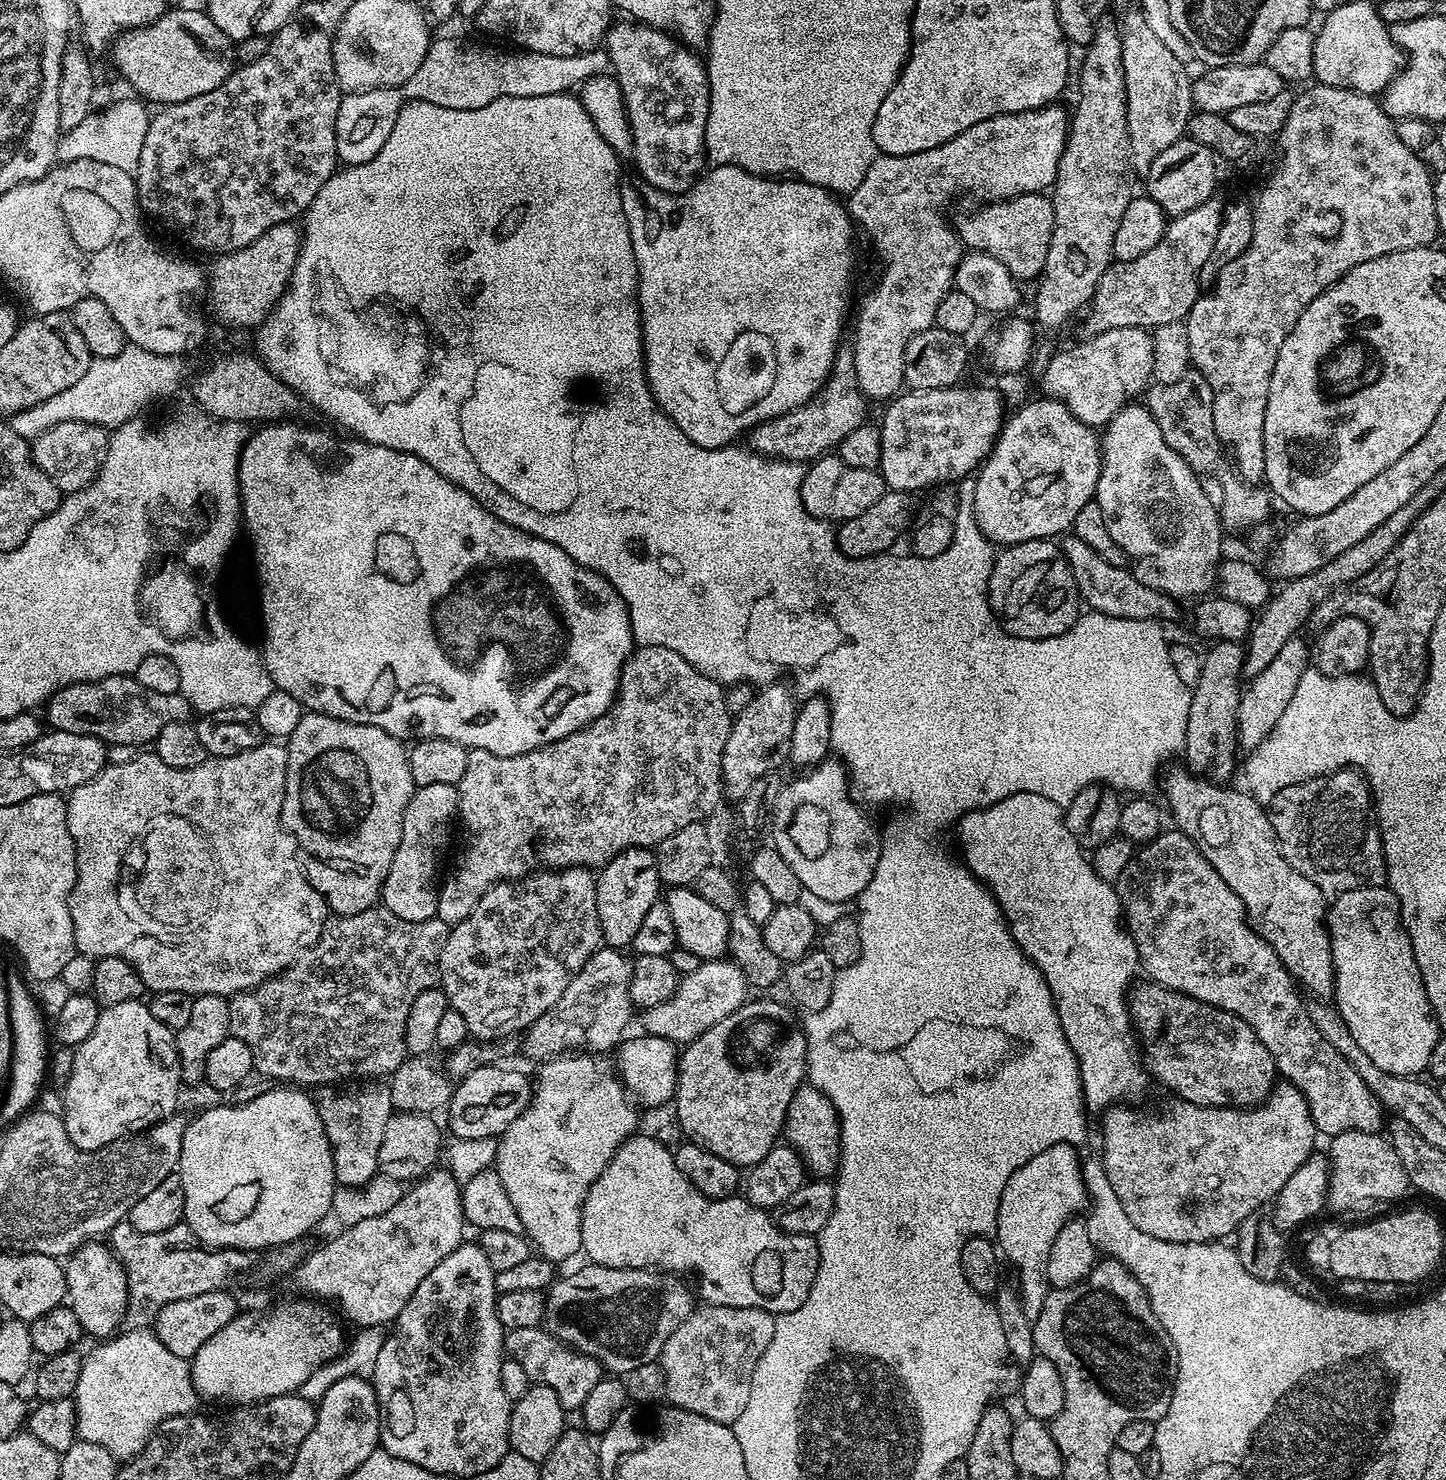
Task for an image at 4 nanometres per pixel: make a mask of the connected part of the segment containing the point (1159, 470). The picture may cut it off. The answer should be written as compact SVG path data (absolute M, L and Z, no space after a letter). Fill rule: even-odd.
M1131 404L1125 405L1121 408L1119 414L1105 425L1100 438L1100 449L1100 472L1098 482L1096 483L1094 502L1099 506L1099 510L1102 512L1102 518L1106 521L1106 528L1110 531L1110 536L1114 538L1114 542L1117 542L1118 546L1122 548L1125 557L1130 559L1132 571L1146 586L1157 589L1159 592L1165 592L1167 596L1173 598L1196 595L1196 597L1199 597L1201 594L1204 594L1199 594L1199 592L1206 591L1211 584L1214 584L1214 571L1222 560L1222 555L1220 556L1220 532L1222 533L1222 525L1220 523L1220 513L1217 505L1213 503L1213 501L1212 504L1208 501L1208 496L1204 493L1203 486L1200 485L1201 477L1184 461L1183 456L1181 456L1176 449L1171 448L1166 442L1162 430L1158 427L1157 420L1153 418L1147 407L1142 404L1140 404L1140 406L1131 406Z

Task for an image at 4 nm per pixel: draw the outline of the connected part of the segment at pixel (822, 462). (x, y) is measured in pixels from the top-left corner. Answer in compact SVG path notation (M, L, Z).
M825 454L805 471L800 497L805 510L812 516L829 522L843 522L858 518L858 514L862 514L862 510L867 510L869 506L874 506L874 502L878 502L885 491L884 478L877 469L860 470L848 466L840 460L839 455Z

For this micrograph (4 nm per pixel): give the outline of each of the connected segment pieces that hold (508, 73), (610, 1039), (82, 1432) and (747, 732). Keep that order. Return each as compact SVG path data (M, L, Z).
M440 38L429 45L426 58L418 66L407 83L401 85L401 95L406 100L422 100L431 105L445 107L450 110L478 110L488 106L500 97L545 97L546 94L569 93L580 84L596 75L605 74L611 69L607 49L596 48L581 55L539 54L528 49L517 51L518 54L490 46L468 42L458 38Z
M607 946L597 948L591 958L578 970L578 974L566 986L562 998L542 1014L542 1018L530 1025L522 1036L522 1052L525 1052L535 1062L552 1060L555 1056L576 1054L581 1050L587 1050L592 1054L604 1054L604 1051L615 1049L621 1043L624 1031L632 1020L634 1005L632 1002L632 966L633 961L624 957L623 951Z
M134 1328L121 1331L105 1339L92 1353L84 1356L82 1378L78 1378L76 1387L76 1435L86 1442L106 1446L117 1461L127 1462L144 1449L146 1442L156 1433L156 1428L164 1420L175 1416L186 1416L197 1411L198 1393L192 1381L192 1369L189 1361L170 1354L162 1346L155 1331L147 1328Z
M784 682L763 685L757 691L754 702L746 710L735 713L732 729L726 738L726 750L722 750L723 795L738 802L754 786L759 776L780 770L788 760L790 734L794 734L794 718L798 707L793 689Z

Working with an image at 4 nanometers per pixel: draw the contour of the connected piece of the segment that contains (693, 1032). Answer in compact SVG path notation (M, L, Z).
M731 959L706 960L700 963L694 974L683 977L677 983L674 994L666 1002L643 1009L643 1031L650 1036L661 1036L677 1046L687 1046L710 1026L718 1026L722 1018L734 1014L749 999L750 985L742 970Z

